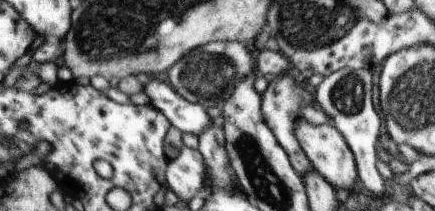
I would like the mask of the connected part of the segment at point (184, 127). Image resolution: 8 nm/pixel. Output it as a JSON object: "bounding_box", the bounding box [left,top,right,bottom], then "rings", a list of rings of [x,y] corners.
{"bounding_box":[142,77,213,137],"rings":[[[154,77],[142,78],[144,94],[148,97],[149,104],[155,107],[156,110],[162,111],[164,117],[168,119],[171,123],[171,127],[178,129],[180,133],[189,133],[196,137],[208,127],[212,125],[213,121],[208,117],[206,111],[202,105],[198,103],[189,103],[185,101],[182,97],[179,97],[166,83],[162,81],[157,81]]]}

